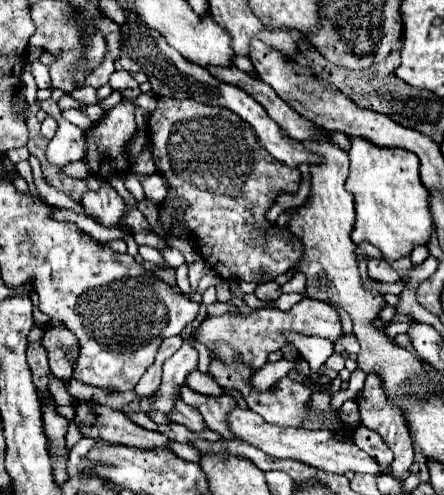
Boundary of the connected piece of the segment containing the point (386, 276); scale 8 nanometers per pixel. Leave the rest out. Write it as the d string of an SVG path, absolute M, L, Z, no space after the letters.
M370 259L368 261L368 275L370 275L370 279L386 281L386 283L400 281L400 275L384 259Z

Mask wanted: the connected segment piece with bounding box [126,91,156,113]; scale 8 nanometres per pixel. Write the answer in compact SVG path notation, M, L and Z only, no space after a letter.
M150 91L150 93L142 93L142 95L138 95L136 99L132 99L132 101L126 101L126 103L138 105L138 107L142 107L144 111L152 113L152 111L156 109L156 95L154 95L152 91Z

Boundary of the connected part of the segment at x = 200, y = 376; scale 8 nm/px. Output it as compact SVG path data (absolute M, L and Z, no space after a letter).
M198 369L188 373L188 387L194 389L196 393L204 393L204 395L220 395L222 393L220 385L216 385L216 381L208 373L202 373Z

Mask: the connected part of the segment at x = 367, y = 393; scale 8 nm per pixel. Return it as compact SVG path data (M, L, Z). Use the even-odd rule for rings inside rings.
M374 373L366 377L364 389L356 397L356 405L360 407L362 425L378 431L384 437L384 443L394 451L394 461L392 461L394 475L400 477L400 479L406 479L410 475L410 465L412 465L412 459L414 459L414 449L412 449L412 439L410 439L410 433L408 433L408 425L404 425L404 415L400 413L400 409L396 409L396 405L392 405L388 401L388 397L384 397L384 389L380 389L380 379Z

